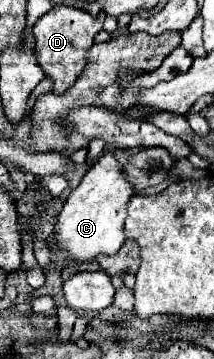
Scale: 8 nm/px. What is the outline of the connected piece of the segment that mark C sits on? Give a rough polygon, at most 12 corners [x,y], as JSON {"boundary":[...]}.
{"boundary":[[105,152],[57,216],[57,260],[95,262],[123,242],[135,194]]}

